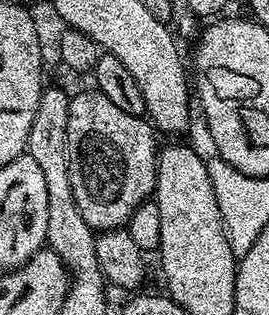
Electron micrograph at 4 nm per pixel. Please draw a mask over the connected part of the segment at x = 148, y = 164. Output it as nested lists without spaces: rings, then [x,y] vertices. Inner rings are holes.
[[[98,91],[91,92],[73,96],[68,102],[66,151],[70,171],[70,191],[74,191],[74,203],[89,227],[94,231],[107,231],[121,228],[129,215],[143,201],[153,196],[156,187],[157,134],[144,117],[126,115],[126,111],[114,107],[114,103],[106,99],[106,95]]]

